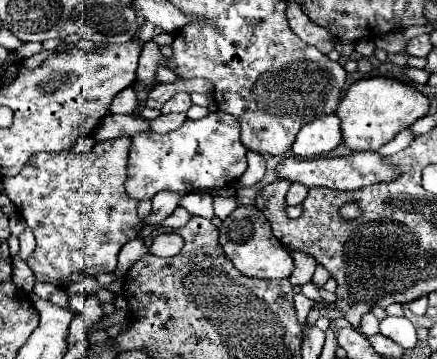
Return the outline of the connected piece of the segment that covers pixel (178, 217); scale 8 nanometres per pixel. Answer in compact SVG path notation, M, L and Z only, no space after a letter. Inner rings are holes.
M179 206L179 208L177 208L177 210L167 218L167 220L163 220L159 226L161 226L161 228L177 230L177 228L179 228L179 226L183 226L185 222L189 222L189 216L191 216L191 214L189 214L185 208L181 208L181 206Z

